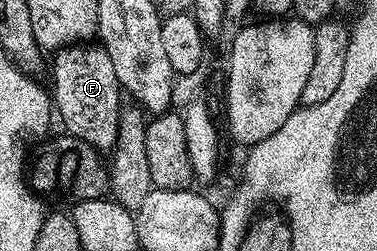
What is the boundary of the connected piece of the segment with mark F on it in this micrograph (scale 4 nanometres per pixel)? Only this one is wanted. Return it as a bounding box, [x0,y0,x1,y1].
[52,41,124,153]

